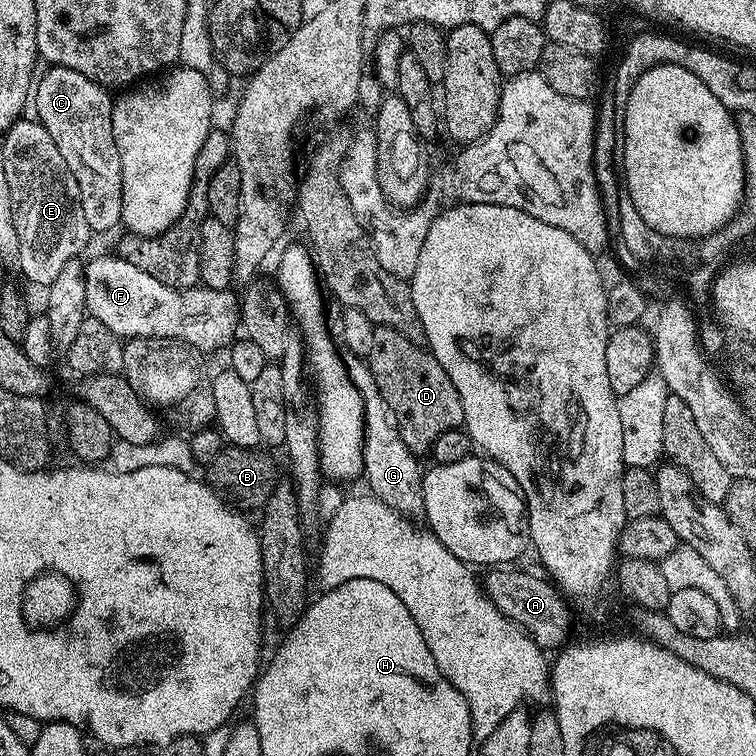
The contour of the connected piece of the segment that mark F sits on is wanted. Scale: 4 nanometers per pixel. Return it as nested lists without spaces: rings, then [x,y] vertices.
[[[119,254],[112,256],[96,256],[84,264],[84,285],[86,286],[86,302],[84,307],[91,319],[102,322],[102,326],[110,326],[114,334],[121,338],[141,336],[142,338],[170,338],[182,340],[197,353],[212,352],[215,348],[227,349],[238,336],[238,296],[232,290],[222,288],[171,288],[158,278],[150,278],[134,262],[123,260]]]

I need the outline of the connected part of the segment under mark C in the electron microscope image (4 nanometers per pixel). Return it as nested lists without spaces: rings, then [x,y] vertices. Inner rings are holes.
[[[49,67],[38,84],[37,120],[54,138],[54,146],[78,182],[82,214],[86,214],[86,226],[92,234],[108,232],[122,221],[122,158],[114,142],[113,103],[109,89],[73,68]]]

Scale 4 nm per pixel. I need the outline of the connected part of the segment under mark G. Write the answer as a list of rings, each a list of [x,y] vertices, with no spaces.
[[[349,355],[346,360],[348,376],[353,386],[364,399],[364,470],[363,479],[368,479],[367,491],[376,499],[386,502],[400,516],[420,518],[424,515],[424,472],[417,453],[410,451],[398,431],[398,418],[390,410],[390,402],[382,398],[374,382],[372,372],[361,357]]]

